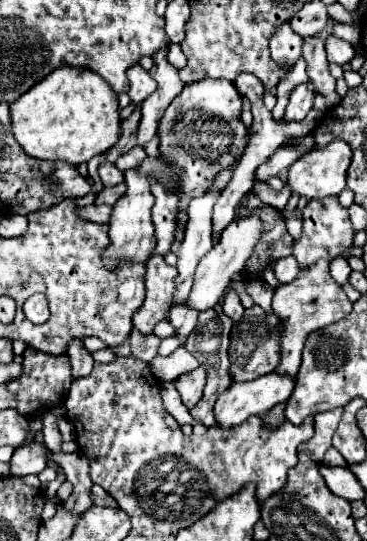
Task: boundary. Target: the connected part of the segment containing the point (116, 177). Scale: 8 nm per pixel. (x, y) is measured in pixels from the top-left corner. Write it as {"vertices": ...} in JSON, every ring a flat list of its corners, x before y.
{"vertices":[[101,163,99,167,99,177,103,177,103,185,105,187,113,187,113,185,119,185,125,181,123,173,113,165,113,163]]}

